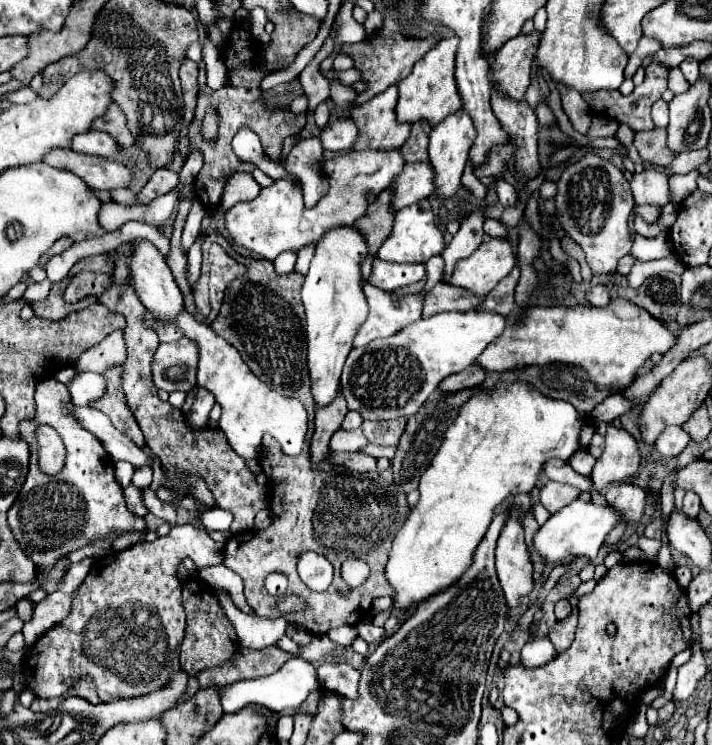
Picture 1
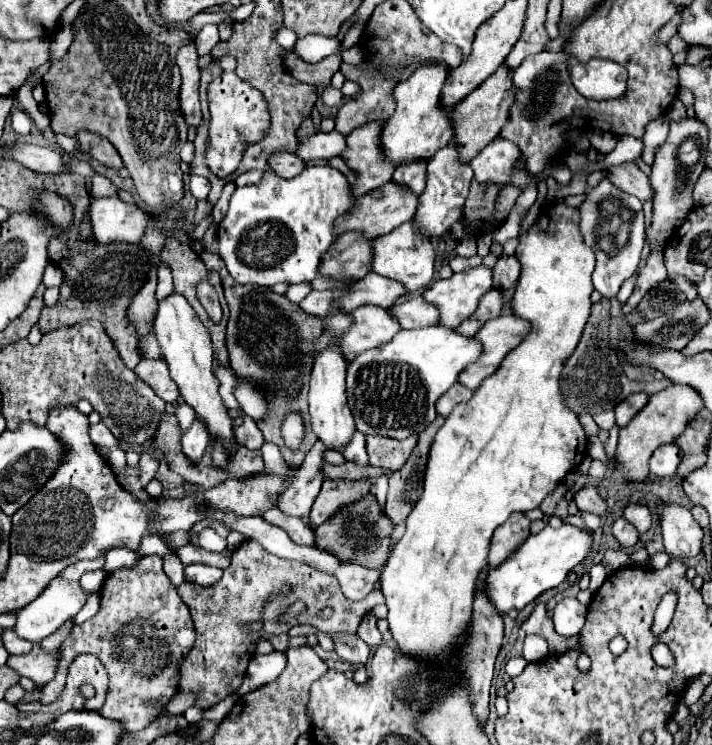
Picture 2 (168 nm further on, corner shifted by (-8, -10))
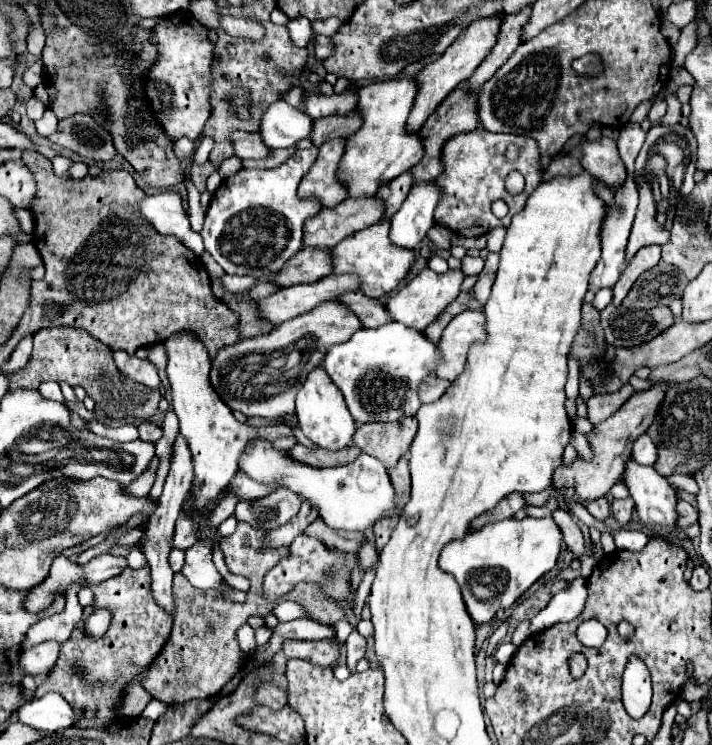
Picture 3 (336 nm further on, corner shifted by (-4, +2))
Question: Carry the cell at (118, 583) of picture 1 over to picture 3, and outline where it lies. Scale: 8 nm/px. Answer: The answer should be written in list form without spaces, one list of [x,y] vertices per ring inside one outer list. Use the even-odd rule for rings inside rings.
[[[148,564],[138,570],[126,568],[122,574],[114,576],[106,584],[96,584],[92,592],[94,602],[88,608],[84,608],[82,620],[76,624],[68,642],[62,644],[56,666],[50,670],[46,682],[40,688],[36,688],[36,698],[44,696],[50,690],[56,690],[72,706],[76,726],[106,728],[118,720],[118,708],[124,702],[128,684],[138,682],[138,678],[150,670],[150,666],[166,646],[174,616],[166,612],[162,606],[158,606],[152,598]],[[96,608],[106,608],[112,614],[112,622],[106,634],[100,638],[94,638],[84,632],[84,620]]]

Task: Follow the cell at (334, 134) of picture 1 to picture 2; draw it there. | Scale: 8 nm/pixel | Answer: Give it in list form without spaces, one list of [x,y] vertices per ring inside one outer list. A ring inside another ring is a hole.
[[[318,130],[316,134],[298,140],[296,156],[302,160],[328,160],[338,156],[346,148],[346,138],[338,134],[336,130],[332,132],[322,132]]]

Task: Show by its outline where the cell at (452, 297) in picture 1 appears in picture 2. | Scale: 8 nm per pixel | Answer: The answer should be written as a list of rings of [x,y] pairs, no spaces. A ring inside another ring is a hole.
[[[418,294],[410,296],[400,304],[394,304],[392,308],[388,308],[388,312],[396,316],[396,320],[400,322],[400,328],[404,330],[438,324],[438,310]]]

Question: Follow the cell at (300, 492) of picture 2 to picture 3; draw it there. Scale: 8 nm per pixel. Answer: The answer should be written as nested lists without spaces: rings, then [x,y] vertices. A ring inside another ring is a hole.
[[[278,488],[260,500],[240,500],[236,504],[234,516],[236,520],[248,522],[254,528],[262,528],[268,532],[296,516],[300,510],[300,502],[300,494],[292,492],[290,488]]]

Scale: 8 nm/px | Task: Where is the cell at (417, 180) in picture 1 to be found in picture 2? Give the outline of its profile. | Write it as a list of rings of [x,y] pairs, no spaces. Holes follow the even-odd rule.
[[[386,182],[378,190],[372,190],[372,192],[364,194],[364,196],[360,196],[354,202],[354,208],[350,208],[350,212],[346,212],[346,216],[338,218],[338,224],[334,224],[334,230],[338,234],[358,232],[358,234],[362,234],[366,238],[378,238],[378,236],[384,236],[384,234],[392,232],[400,224],[408,222],[410,216],[414,216],[416,206],[418,206],[418,196],[414,196],[408,188],[402,188],[402,186],[394,184],[394,182]]]

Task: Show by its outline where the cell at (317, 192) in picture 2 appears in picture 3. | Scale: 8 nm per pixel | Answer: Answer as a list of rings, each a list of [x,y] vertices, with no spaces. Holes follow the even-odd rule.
[[[312,146],[308,150],[296,150],[296,154],[290,160],[286,160],[276,168],[268,168],[268,170],[242,168],[232,178],[222,180],[220,188],[214,192],[214,198],[206,210],[206,220],[200,236],[204,238],[204,248],[230,276],[246,276],[246,274],[254,276],[254,270],[278,272],[302,248],[304,222],[322,210],[322,204],[316,196],[308,196],[308,198],[298,196],[298,186],[314,166],[316,158],[318,158],[318,148]]]

